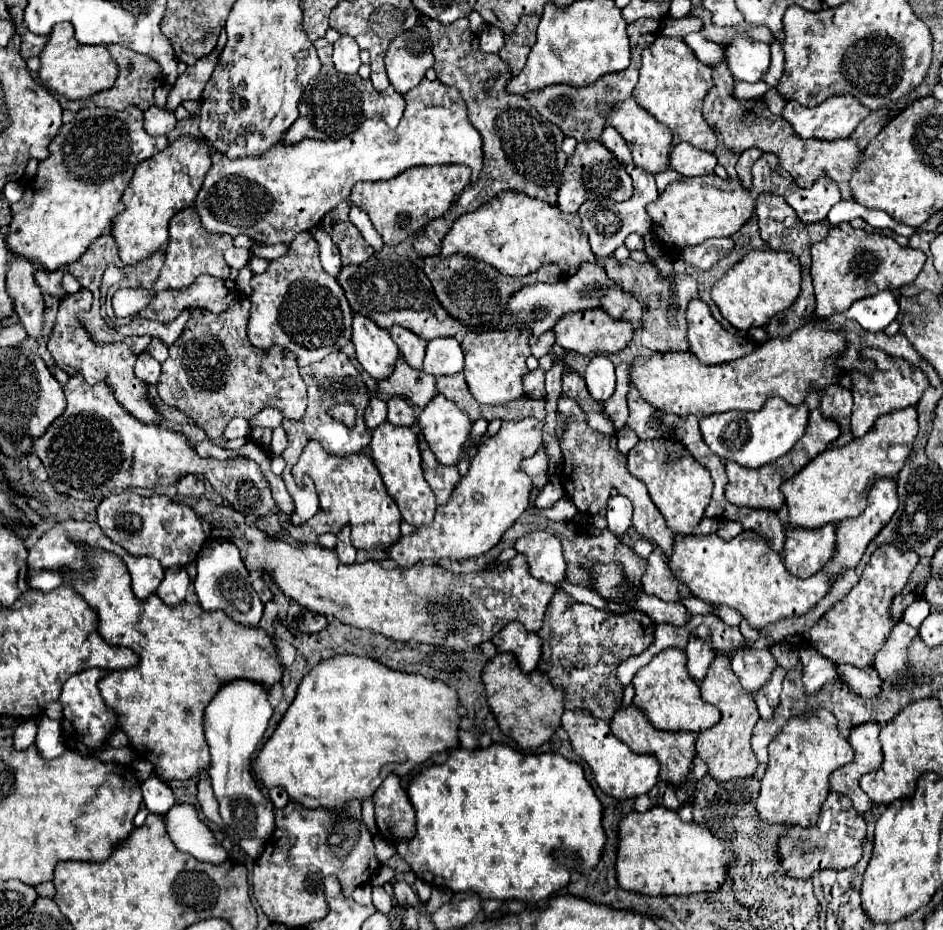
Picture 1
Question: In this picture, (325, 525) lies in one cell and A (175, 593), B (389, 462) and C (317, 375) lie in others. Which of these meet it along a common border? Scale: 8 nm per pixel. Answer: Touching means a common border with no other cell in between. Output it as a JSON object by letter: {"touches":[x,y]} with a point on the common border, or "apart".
{"A":"apart","B":{"touches":[385,485]},"C":{"touches":[325,451]}}

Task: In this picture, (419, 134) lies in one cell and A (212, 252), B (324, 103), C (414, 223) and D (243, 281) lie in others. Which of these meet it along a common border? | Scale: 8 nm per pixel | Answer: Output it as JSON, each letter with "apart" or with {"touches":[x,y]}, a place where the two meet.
{"A":{"touches":[205,227]},"B":{"touches":[335,138]},"C":{"touches":[413,167]},"D":"apart"}

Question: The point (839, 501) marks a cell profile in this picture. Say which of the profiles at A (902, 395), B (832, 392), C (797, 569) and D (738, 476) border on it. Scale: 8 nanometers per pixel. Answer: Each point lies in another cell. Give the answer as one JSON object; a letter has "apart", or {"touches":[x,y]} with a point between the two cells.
{"A":{"touches":[876,419]},"B":{"touches":[842,445]},"C":{"touches":[811,528]},"D":{"touches":[782,492]}}

